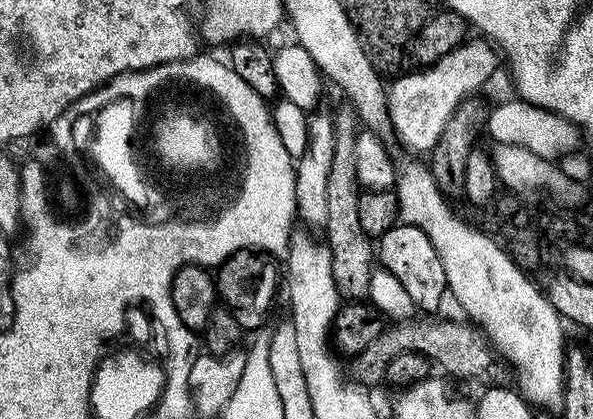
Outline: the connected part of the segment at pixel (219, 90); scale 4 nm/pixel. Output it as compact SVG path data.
M200 53L191 59L164 62L149 70L127 71L112 79L106 91L109 91L109 98L113 100L122 97L133 85L144 85L149 81L159 81L172 75L188 75L188 78L200 79L200 83L208 87L208 95L212 89L212 99L226 101L232 111L235 111L236 118L243 124L246 137L246 143L238 151L242 165L246 165L246 191L242 195L242 201L232 211L232 215L224 215L218 221L216 229L210 229L208 237L204 237L206 239L204 268L219 268L220 264L229 259L234 252L245 249L266 251L273 257L287 256L288 239L294 230L292 219L294 221L297 218L295 162L284 148L265 98L259 97L227 62L219 63L218 60Z

